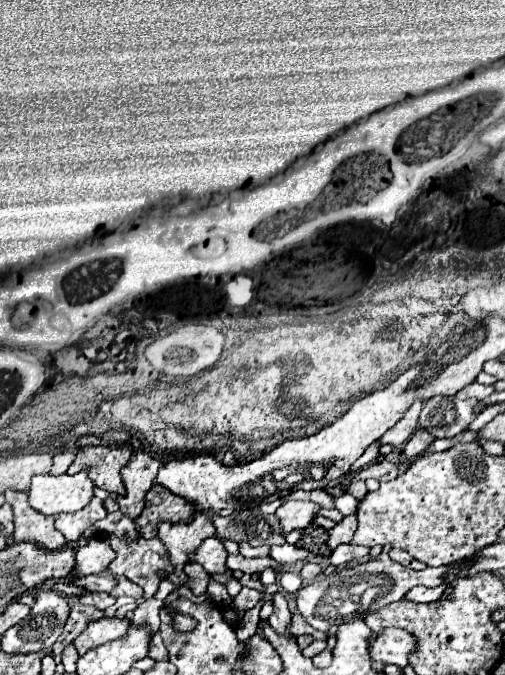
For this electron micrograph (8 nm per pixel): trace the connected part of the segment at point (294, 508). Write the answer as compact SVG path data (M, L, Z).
M284 502L276 510L282 524L282 536L290 534L292 530L304 530L314 520L316 510L320 510L320 506L314 502Z

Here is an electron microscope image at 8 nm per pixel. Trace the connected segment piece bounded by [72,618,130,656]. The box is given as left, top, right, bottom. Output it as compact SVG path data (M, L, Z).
M100 618L100 620L92 620L92 624L88 622L86 630L72 642L78 650L78 654L86 654L106 642L112 642L116 638L122 638L128 630L130 622L128 620L118 620L118 618Z

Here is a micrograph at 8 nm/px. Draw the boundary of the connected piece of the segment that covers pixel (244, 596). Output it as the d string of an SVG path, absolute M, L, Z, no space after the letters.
M242 588L240 590L240 594L236 596L236 598L232 598L232 604L234 604L234 608L236 610L250 610L250 608L254 608L256 604L258 604L258 600L260 600L260 592L258 590L252 590L252 588Z

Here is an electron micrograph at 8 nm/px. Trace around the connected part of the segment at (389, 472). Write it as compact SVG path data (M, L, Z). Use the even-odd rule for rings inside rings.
M382 460L382 462L372 462L368 464L360 474L356 474L356 480L368 480L368 478L376 478L380 482L390 482L398 476L398 468L396 464Z

